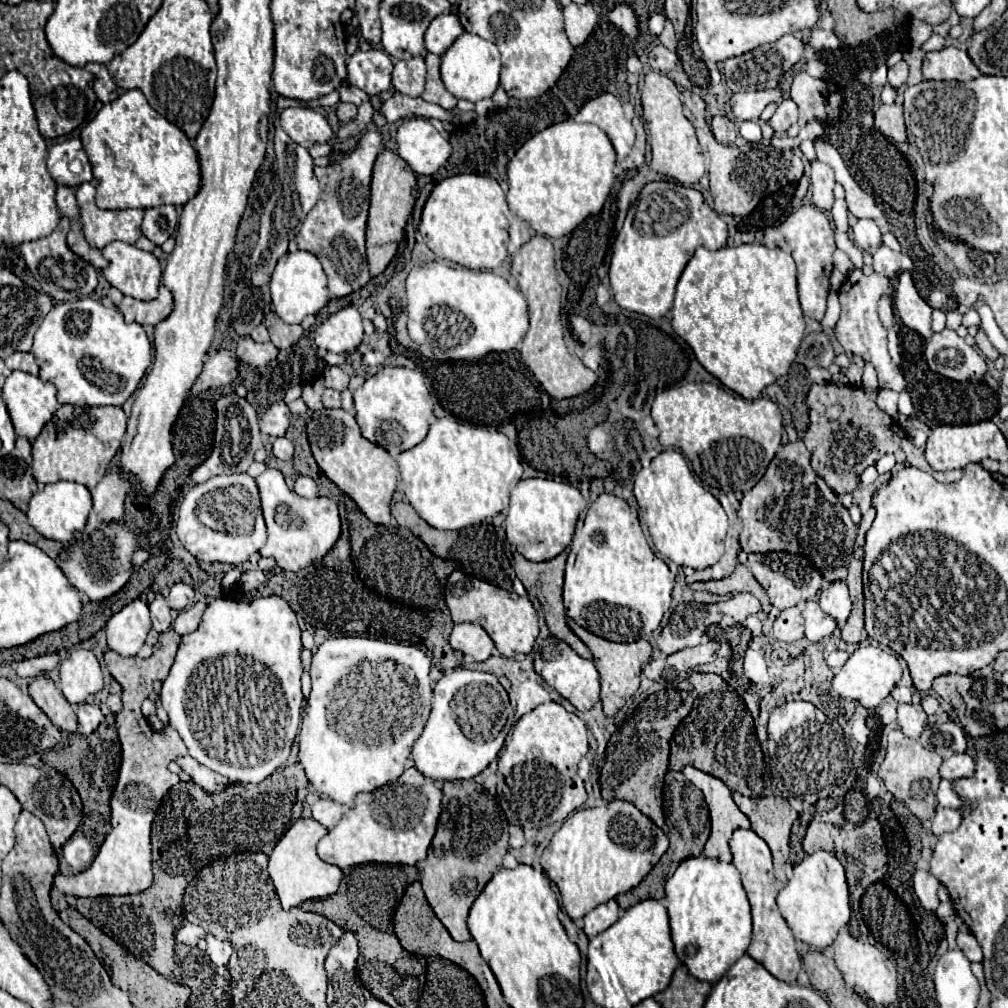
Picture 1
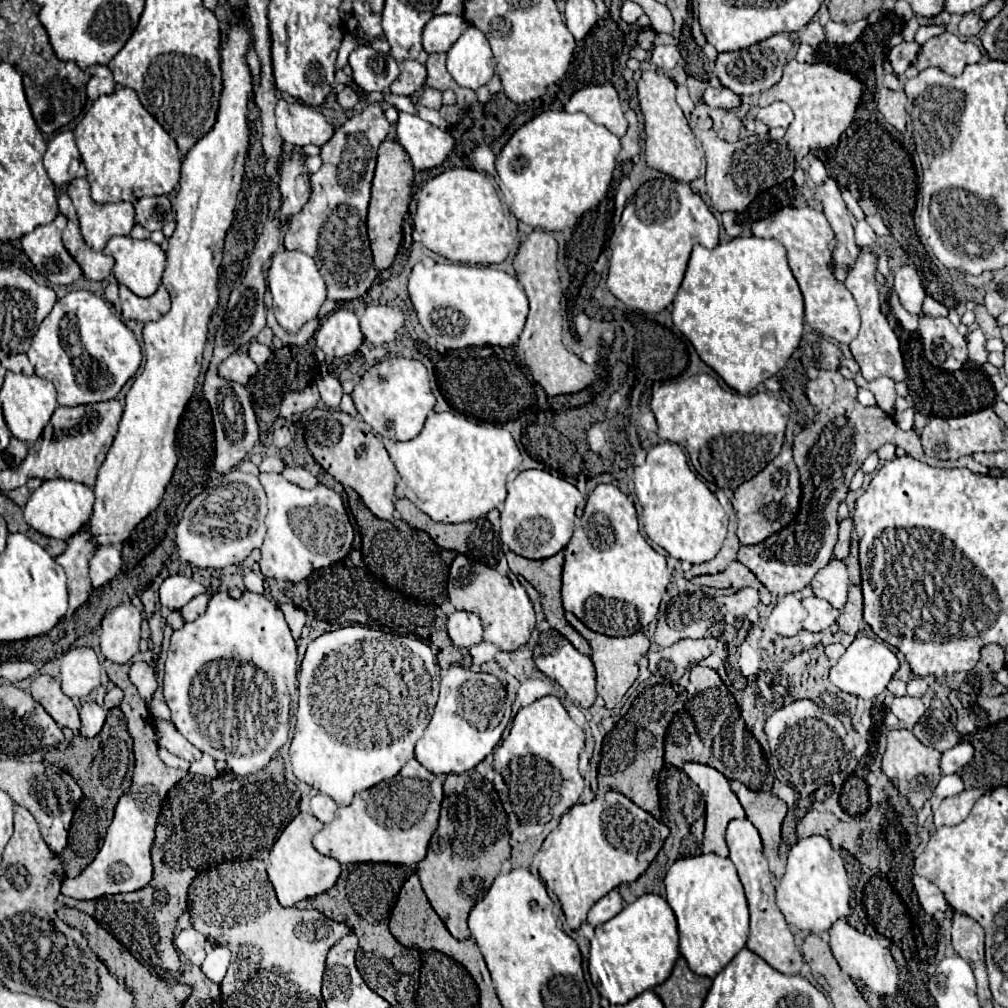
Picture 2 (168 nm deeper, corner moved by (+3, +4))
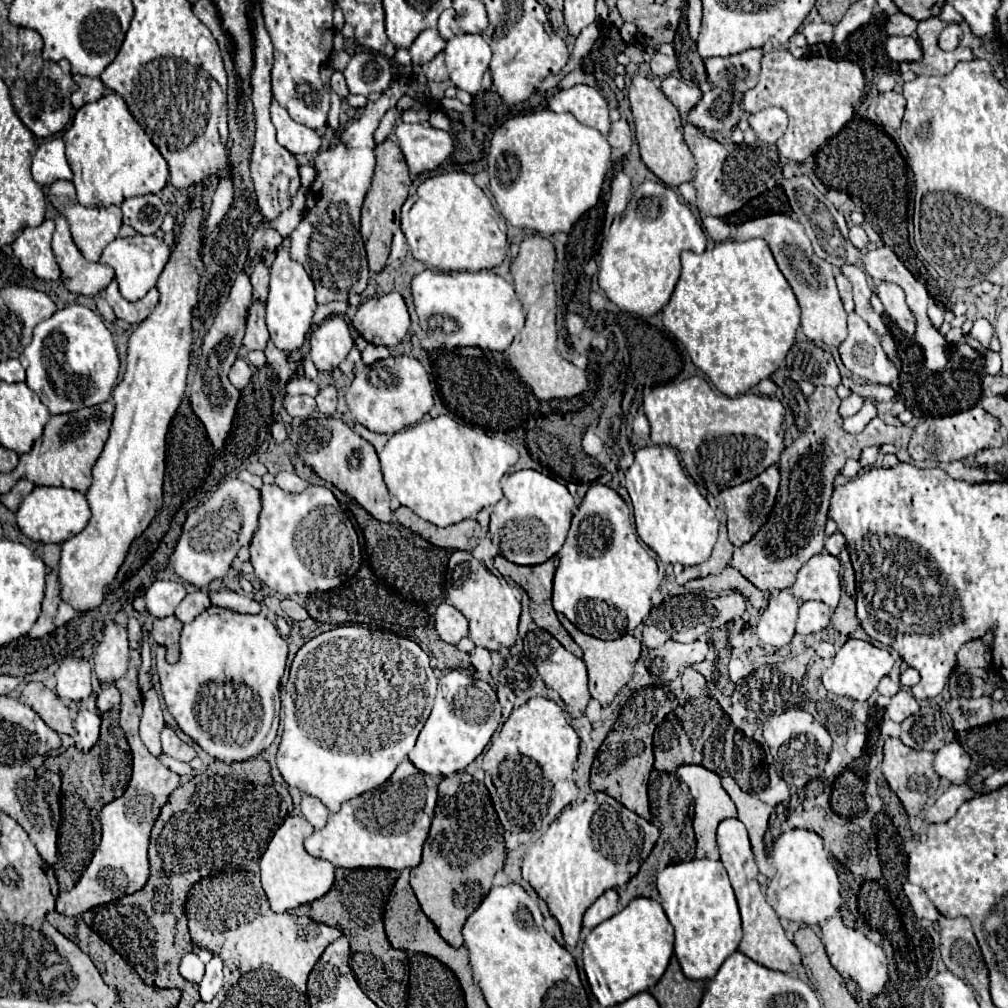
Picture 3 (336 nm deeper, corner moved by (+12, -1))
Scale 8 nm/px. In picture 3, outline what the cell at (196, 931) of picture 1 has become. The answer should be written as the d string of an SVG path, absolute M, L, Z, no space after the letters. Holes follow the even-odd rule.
M194 947L194 951L186 951L182 955L182 963L180 963L180 975L188 981L200 983L202 975L204 975L204 963L198 959L198 947Z

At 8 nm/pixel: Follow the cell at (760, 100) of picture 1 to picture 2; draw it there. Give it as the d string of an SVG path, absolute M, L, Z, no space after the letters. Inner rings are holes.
M705 88L703 94L701 94L701 100L707 104L707 106L713 106L713 108L735 108L741 104L739 96L733 94L729 88Z

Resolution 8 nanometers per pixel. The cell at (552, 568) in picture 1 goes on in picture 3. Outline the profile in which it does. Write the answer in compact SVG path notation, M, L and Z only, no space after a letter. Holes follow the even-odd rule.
M498 555L494 559L494 567L502 573L502 575L508 575L512 581L516 581L530 597L530 615L534 619L534 623L540 627L540 629L546 629L548 633L552 633L562 645L564 649L568 649L572 655L576 657L582 657L582 649L574 643L574 639L568 635L568 631L560 625L558 617L556 617L556 611L552 609L552 577L554 577L554 571L556 571L556 559L548 559L546 563L542 565L532 565L532 567L524 567L524 565L516 565L516 563L510 563L508 559L504 559L502 555Z

